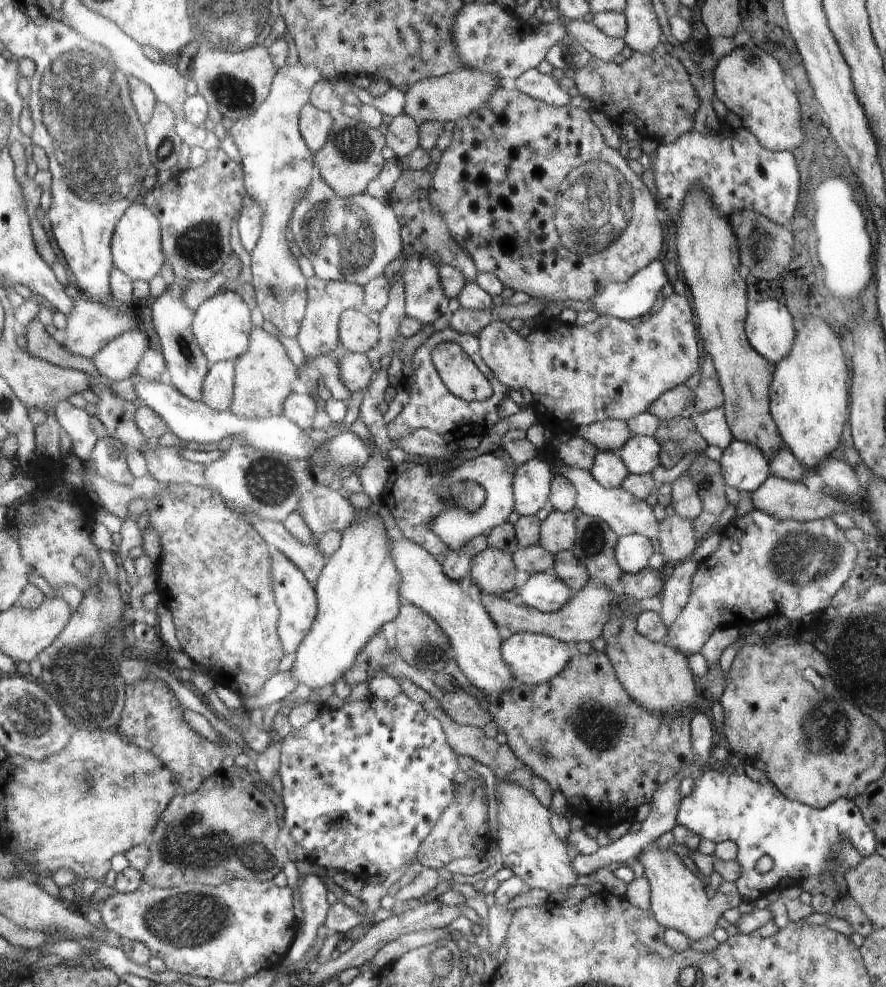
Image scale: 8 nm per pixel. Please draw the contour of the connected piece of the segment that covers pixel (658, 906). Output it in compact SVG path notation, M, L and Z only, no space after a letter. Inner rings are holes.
M671 832L662 834L654 843L651 843L645 850L644 855L638 858L643 867L644 875L649 881L651 887L651 912L653 916L660 922L661 926L666 929L673 929L684 933L685 936L691 941L691 943L698 940L708 938L714 932L718 925L718 920L723 916L723 913L727 909L738 907L741 902L740 892L734 883L723 881L718 888L718 892L715 896L708 896L706 894L706 884L692 873L689 869L682 865L681 856L678 853L678 848L674 844L674 840Z

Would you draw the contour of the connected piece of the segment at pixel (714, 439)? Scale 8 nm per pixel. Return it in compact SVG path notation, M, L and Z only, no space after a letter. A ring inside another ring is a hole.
M716 408L698 416L690 417L697 432L705 438L708 446L717 446L724 451L733 443L732 430L729 429L728 419L724 408Z

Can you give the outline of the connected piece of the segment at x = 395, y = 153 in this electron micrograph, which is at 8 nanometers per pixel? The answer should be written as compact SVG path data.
M405 113L394 117L385 135L387 149L392 157L401 162L419 147L417 126Z

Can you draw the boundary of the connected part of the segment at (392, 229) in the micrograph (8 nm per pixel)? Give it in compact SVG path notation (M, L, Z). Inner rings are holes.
M315 173L303 200L295 207L290 232L298 244L297 250L306 256L316 277L328 281L347 281L362 288L382 275L386 266L404 252L400 220L388 199L378 199L367 193L342 197L334 193L318 173Z

